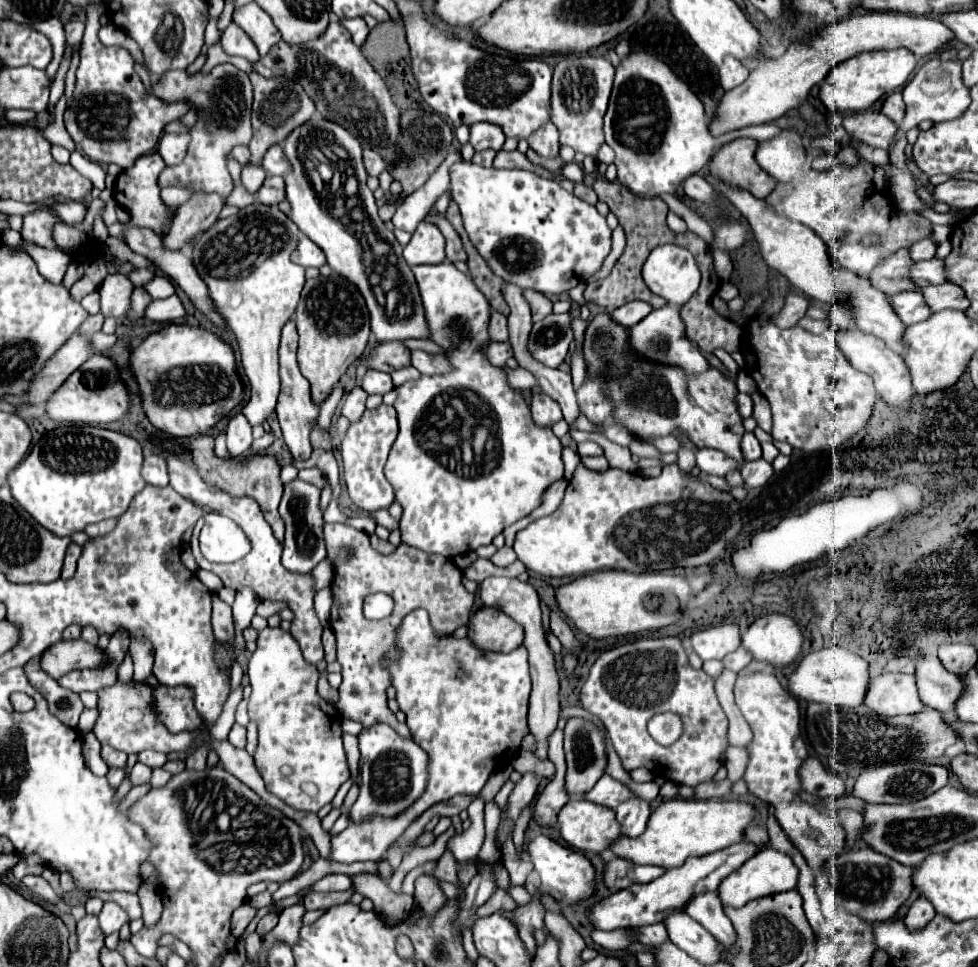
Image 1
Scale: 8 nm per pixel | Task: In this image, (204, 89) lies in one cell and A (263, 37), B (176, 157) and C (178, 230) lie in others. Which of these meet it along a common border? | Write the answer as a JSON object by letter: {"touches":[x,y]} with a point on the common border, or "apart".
{"A":"apart","B":{"touches":[185,154]},"C":{"touches":[210,192]}}

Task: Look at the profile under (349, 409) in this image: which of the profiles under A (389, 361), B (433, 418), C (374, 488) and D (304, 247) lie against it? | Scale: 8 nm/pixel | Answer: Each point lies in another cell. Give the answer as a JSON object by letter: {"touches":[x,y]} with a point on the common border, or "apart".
{"A":"apart","B":"apart","C":{"touches":[359,418]},"D":"apart"}

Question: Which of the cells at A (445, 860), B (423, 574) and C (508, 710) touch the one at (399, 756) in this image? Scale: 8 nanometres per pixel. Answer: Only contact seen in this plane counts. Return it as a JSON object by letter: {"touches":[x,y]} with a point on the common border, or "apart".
{"A":"apart","B":{"touches":[390,726]},"C":{"touches":[416,799]}}

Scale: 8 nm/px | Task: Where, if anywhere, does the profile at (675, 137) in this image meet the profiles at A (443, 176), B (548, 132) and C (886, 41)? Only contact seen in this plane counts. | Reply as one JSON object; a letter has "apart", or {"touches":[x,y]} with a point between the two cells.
{"A":"apart","B":"apart","C":{"touches":[709,131]}}

